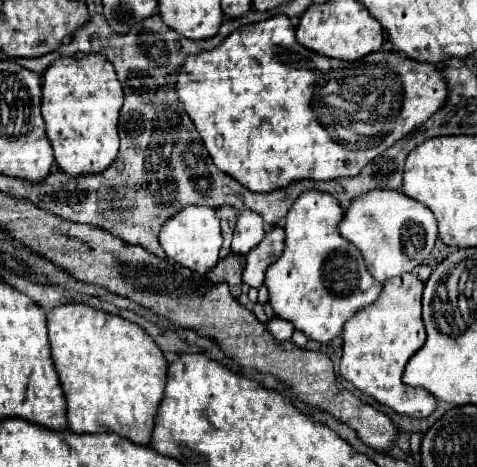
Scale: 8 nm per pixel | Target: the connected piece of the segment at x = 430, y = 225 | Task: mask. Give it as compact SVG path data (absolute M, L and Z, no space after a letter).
M373 190L373 194L355 198L345 210L339 230L345 240L353 242L361 250L369 272L379 282L413 272L419 264L425 262L437 240L437 222L433 212L395 190Z

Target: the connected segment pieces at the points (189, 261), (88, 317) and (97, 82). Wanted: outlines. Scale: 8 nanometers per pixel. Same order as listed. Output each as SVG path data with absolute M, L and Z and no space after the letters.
M187 206L185 210L181 210L181 214L173 216L169 222L165 222L165 226L161 228L161 234L159 234L159 242L161 242L161 248L165 250L167 258L205 276L209 270L213 270L217 266L219 250L223 244L219 218L213 208Z
M63 304L47 316L51 356L67 398L69 428L77 434L117 434L149 446L167 382L167 360L145 330L85 304Z
M87 54L83 60L75 58L59 58L45 74L43 74L43 120L47 124L47 138L51 140L55 152L55 164L61 172L69 176L81 174L101 174L105 168L113 164L119 152L119 134L117 122L123 106L123 88L115 76L113 64L99 54Z

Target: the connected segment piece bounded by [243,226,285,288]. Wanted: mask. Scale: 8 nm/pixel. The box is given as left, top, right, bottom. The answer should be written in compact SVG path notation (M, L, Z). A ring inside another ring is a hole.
M275 226L265 234L261 244L255 250L251 250L251 254L247 256L243 282L253 288L263 286L267 268L283 254L283 248L285 248L285 232L281 226Z

